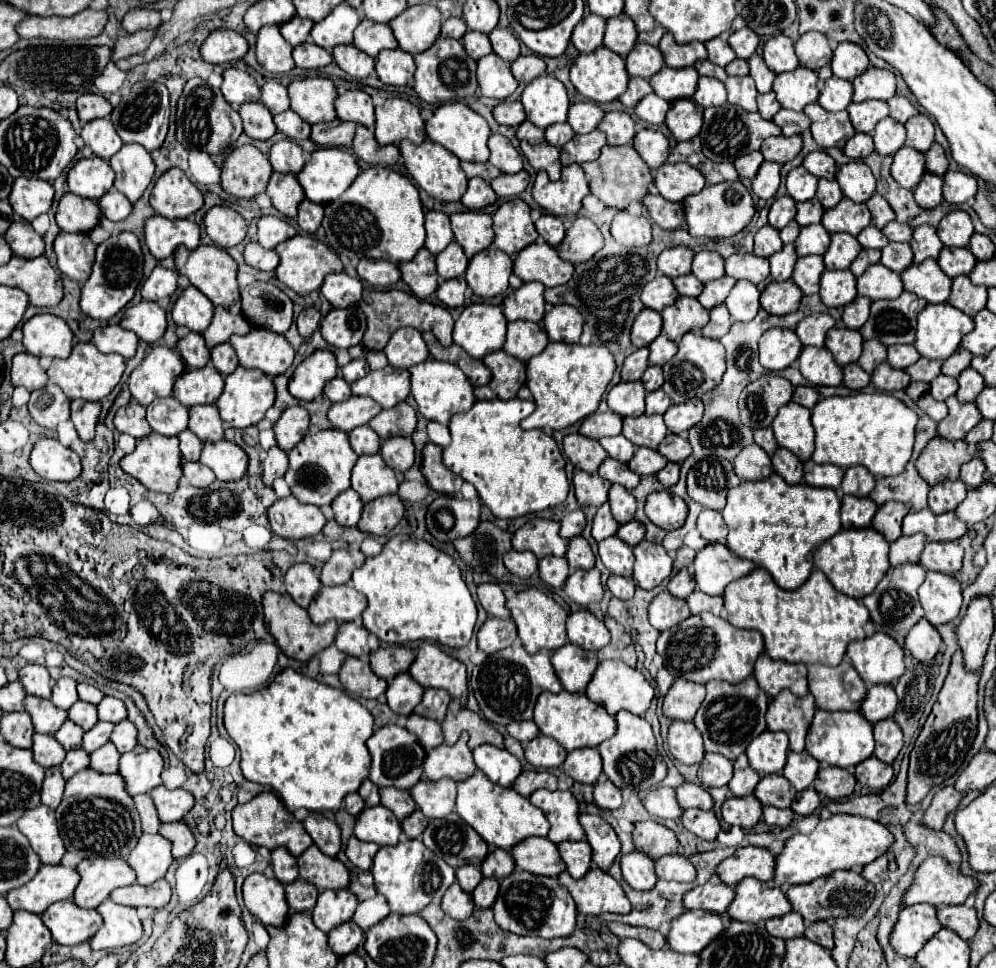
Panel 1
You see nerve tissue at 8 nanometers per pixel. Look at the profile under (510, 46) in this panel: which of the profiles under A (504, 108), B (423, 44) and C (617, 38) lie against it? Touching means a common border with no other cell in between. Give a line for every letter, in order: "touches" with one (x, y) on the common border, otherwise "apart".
A: apart
B: apart
C: apart

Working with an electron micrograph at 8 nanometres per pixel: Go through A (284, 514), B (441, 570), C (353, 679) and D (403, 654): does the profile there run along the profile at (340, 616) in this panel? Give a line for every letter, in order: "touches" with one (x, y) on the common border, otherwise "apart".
A: apart
B: touches (363, 595)
C: apart
D: apart

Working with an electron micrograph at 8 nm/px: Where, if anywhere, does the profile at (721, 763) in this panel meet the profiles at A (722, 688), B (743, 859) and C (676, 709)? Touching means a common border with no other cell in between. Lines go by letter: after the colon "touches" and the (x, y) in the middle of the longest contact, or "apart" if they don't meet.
A: touches (721, 755)
B: apart
C: apart

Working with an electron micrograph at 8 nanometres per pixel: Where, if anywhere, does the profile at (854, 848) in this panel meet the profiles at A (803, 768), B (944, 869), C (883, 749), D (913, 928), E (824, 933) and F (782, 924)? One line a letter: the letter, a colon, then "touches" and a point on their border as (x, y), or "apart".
A: apart
B: apart
C: apart
D: apart
E: apart
F: apart

